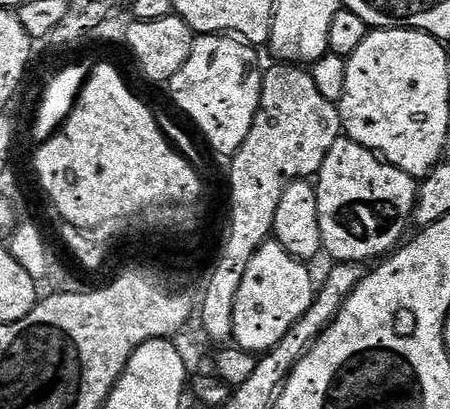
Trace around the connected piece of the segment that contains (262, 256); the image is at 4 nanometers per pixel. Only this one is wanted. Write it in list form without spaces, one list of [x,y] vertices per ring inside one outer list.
[[[276,240],[264,242],[251,256],[251,264],[247,264],[247,272],[243,272],[243,284],[239,284],[239,296],[235,296],[235,328],[233,342],[242,350],[250,350],[255,355],[262,355],[265,351],[275,348],[283,336],[287,336],[290,328],[305,315],[307,308],[311,308],[315,297],[315,282],[309,275],[309,270],[302,259],[291,256],[287,248],[283,248]]]

